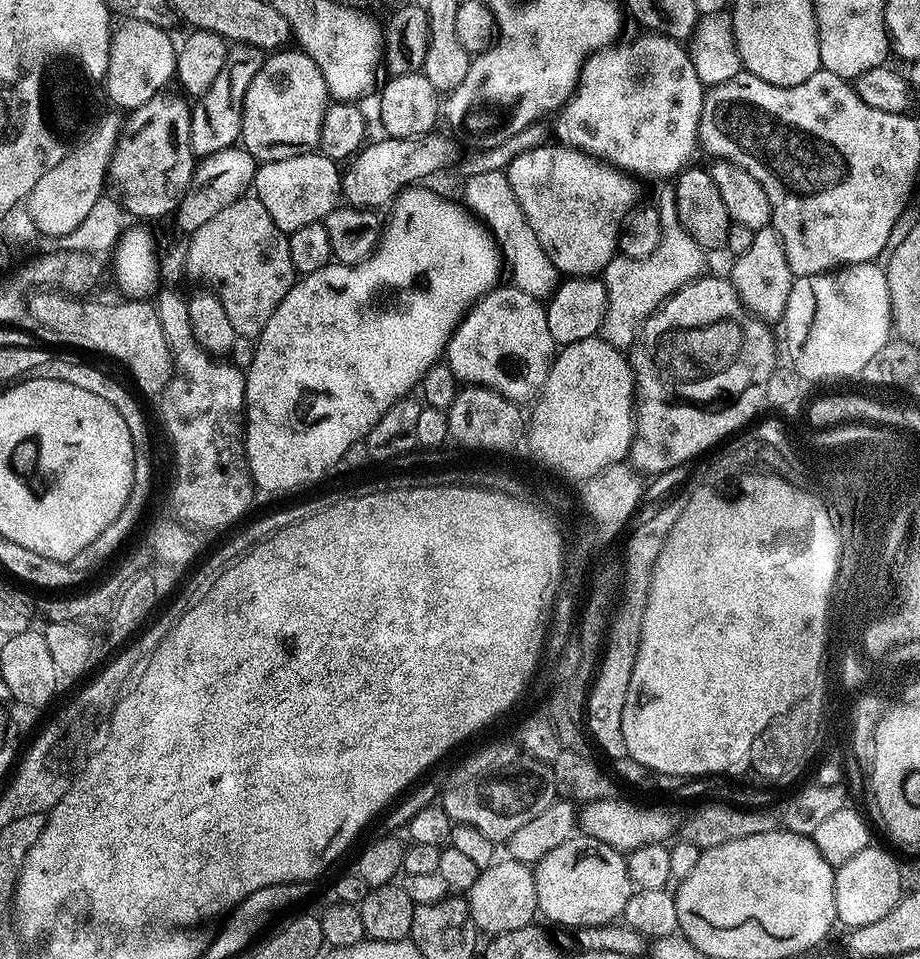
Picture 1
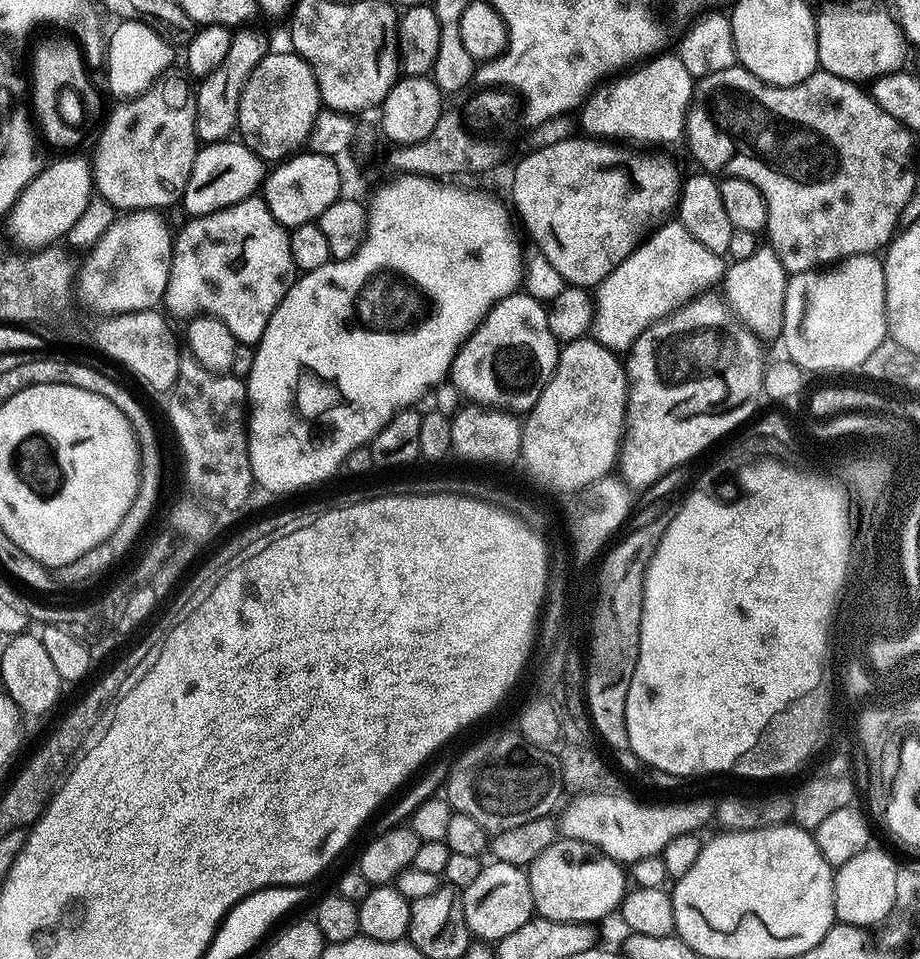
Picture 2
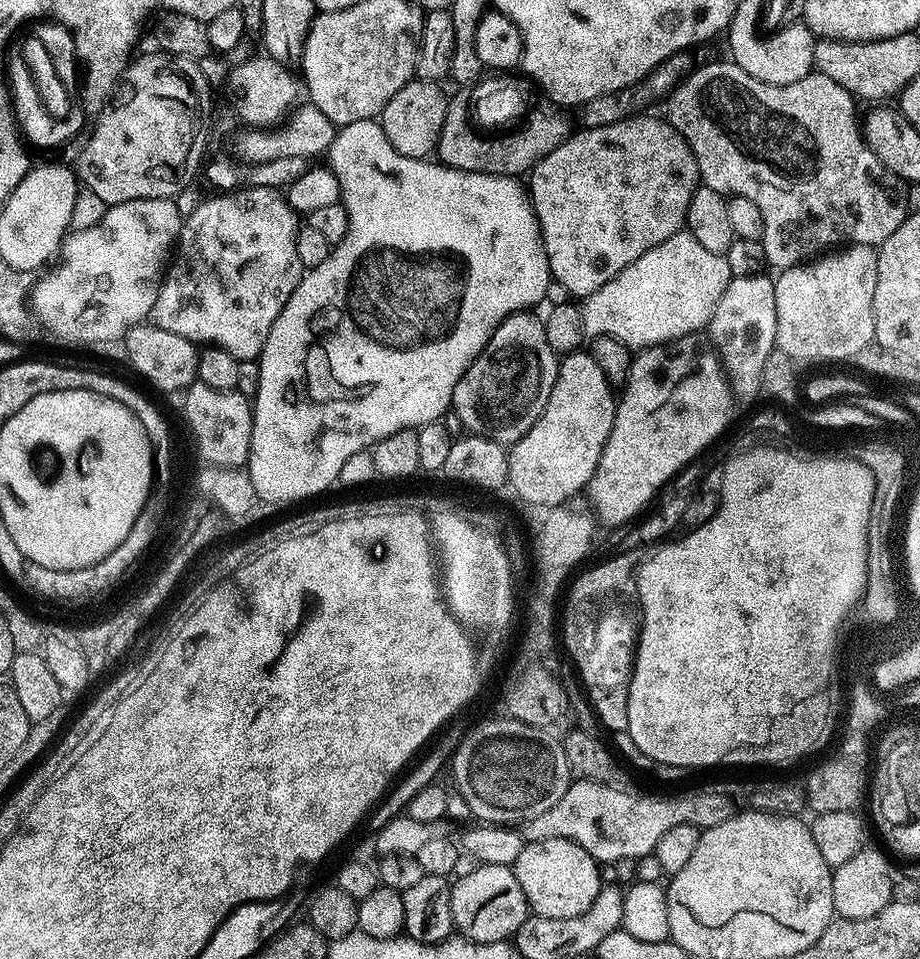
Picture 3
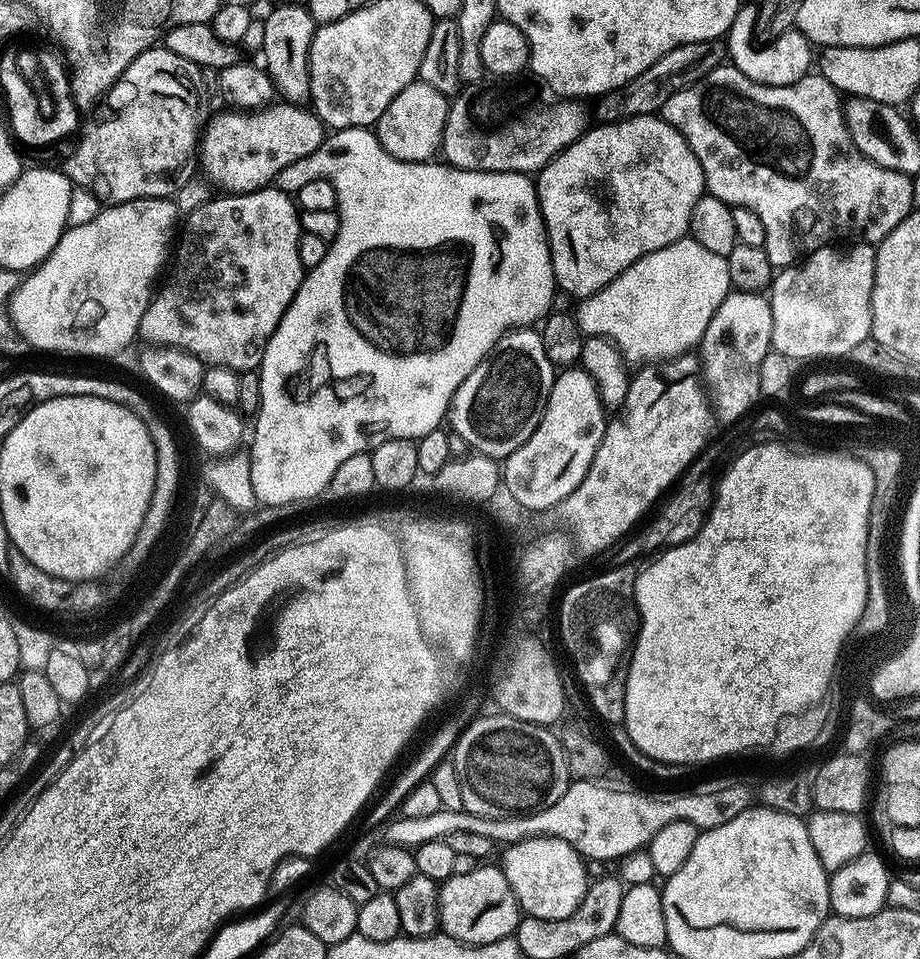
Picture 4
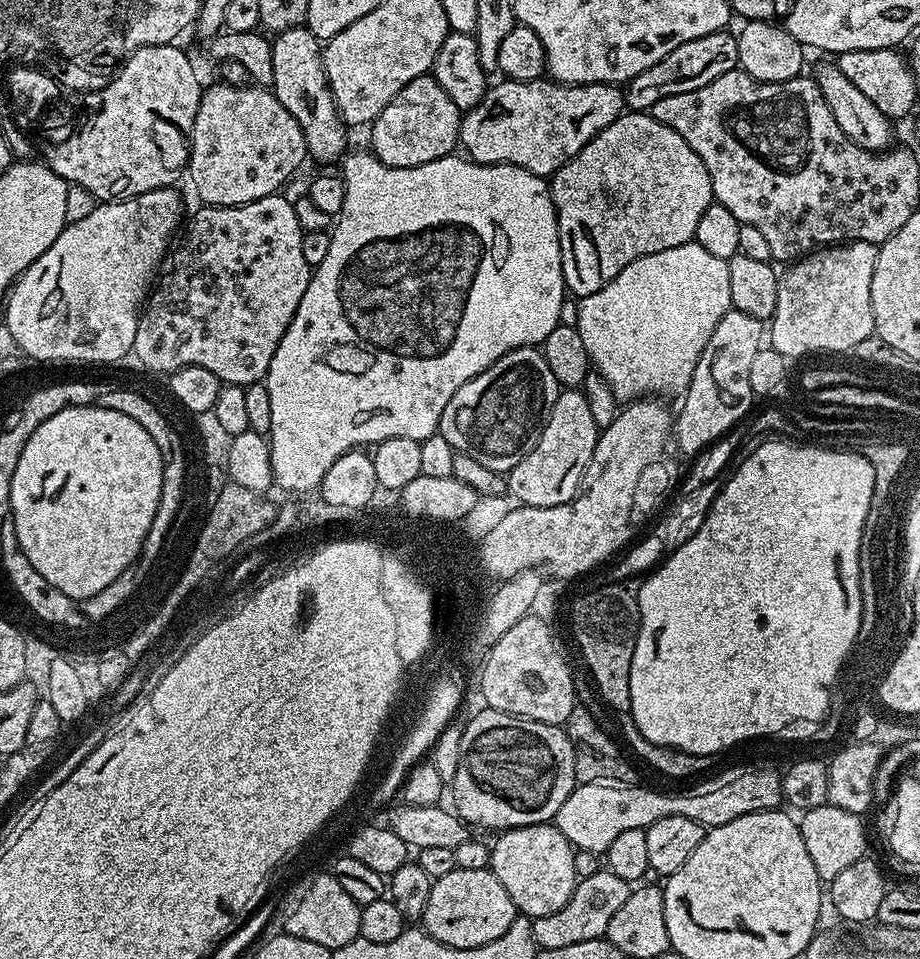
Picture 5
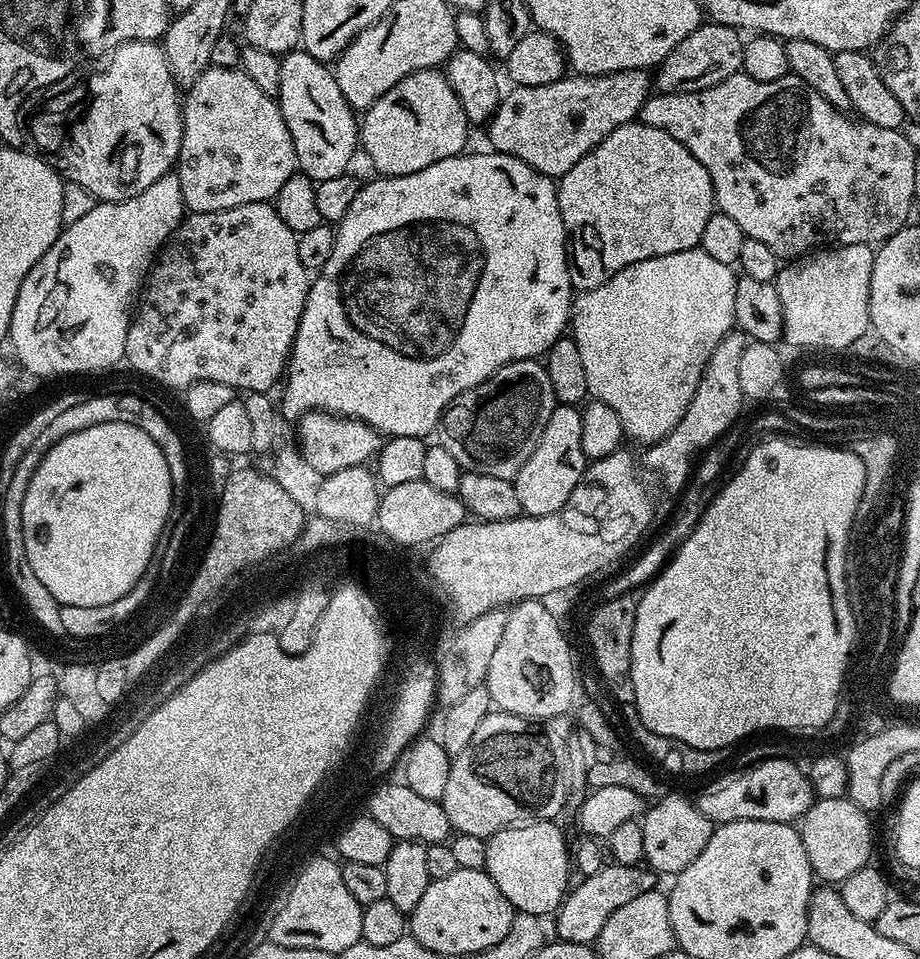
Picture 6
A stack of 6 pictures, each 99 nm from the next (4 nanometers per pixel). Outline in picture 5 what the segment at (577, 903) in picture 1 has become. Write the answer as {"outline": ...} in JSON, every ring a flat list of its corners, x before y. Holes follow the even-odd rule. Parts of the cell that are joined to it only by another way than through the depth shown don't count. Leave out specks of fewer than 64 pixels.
{"outline":[[555,823,531,824,521,828,510,828,499,833,496,844,491,845,492,862,490,871,506,886,506,894,514,902,517,913,529,918,554,914,570,902,570,894,576,888,578,873,576,873,576,856,572,843,568,841,560,831,556,829]]}

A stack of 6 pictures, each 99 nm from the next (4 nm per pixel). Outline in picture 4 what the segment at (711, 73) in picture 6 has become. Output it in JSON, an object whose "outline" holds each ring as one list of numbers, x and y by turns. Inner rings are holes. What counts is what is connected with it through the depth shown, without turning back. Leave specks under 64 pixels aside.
{"outline":[[723,39,690,42,686,46,678,46,674,50,670,50,670,54,658,58,658,62,654,62,654,66,650,66,650,70,642,70,642,74,638,74,638,78,631,80,626,87,615,88,613,92,599,97,595,101,595,119,601,124,617,124,619,120,626,118,659,113,665,98,671,92,676,92,680,88,685,88,706,78,706,74,710,74,710,70,714,70,728,59,728,45]]}

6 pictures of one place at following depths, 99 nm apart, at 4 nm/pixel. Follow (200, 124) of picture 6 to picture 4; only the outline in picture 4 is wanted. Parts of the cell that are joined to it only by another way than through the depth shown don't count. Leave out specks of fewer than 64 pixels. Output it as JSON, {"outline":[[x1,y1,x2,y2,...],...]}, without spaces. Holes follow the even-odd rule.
{"outline":[[273,102,255,110,224,110,212,121,205,123,198,141,198,164,214,183,228,194,237,192,256,192,259,188,269,187,279,172,287,170,291,164,299,165,324,141,326,125,316,113,307,107,287,102]]}

